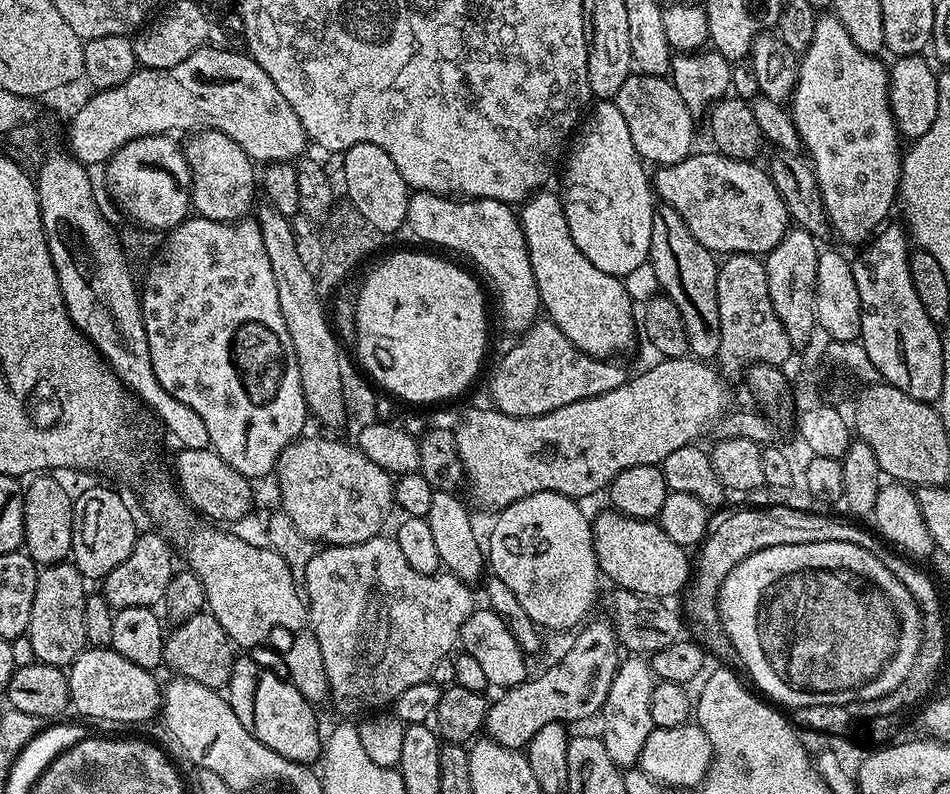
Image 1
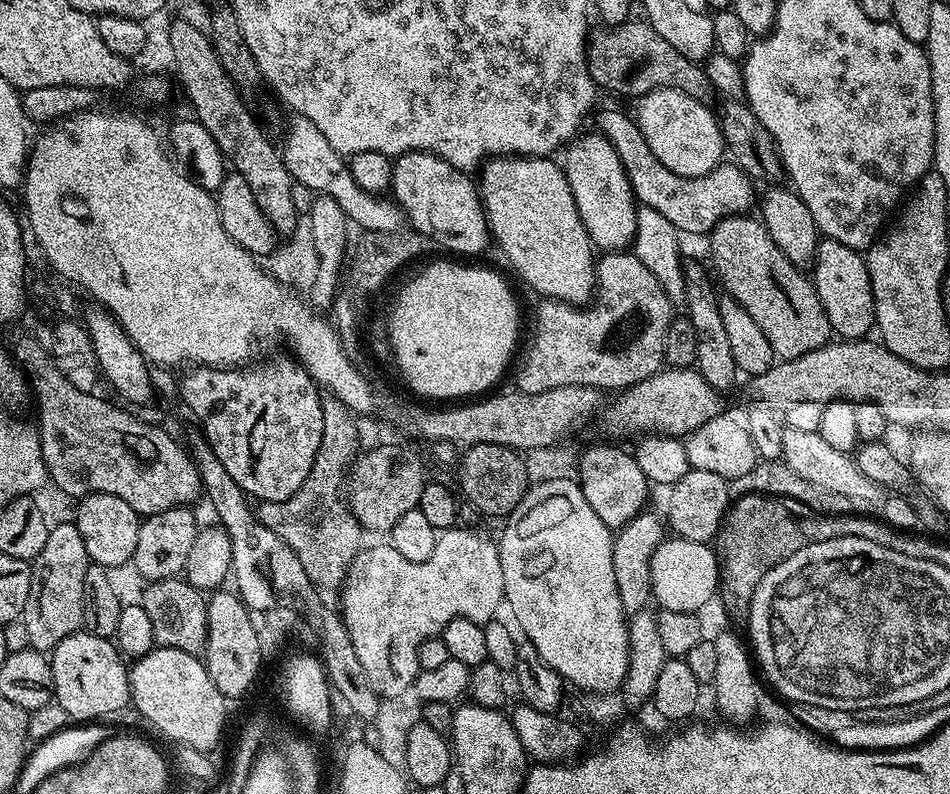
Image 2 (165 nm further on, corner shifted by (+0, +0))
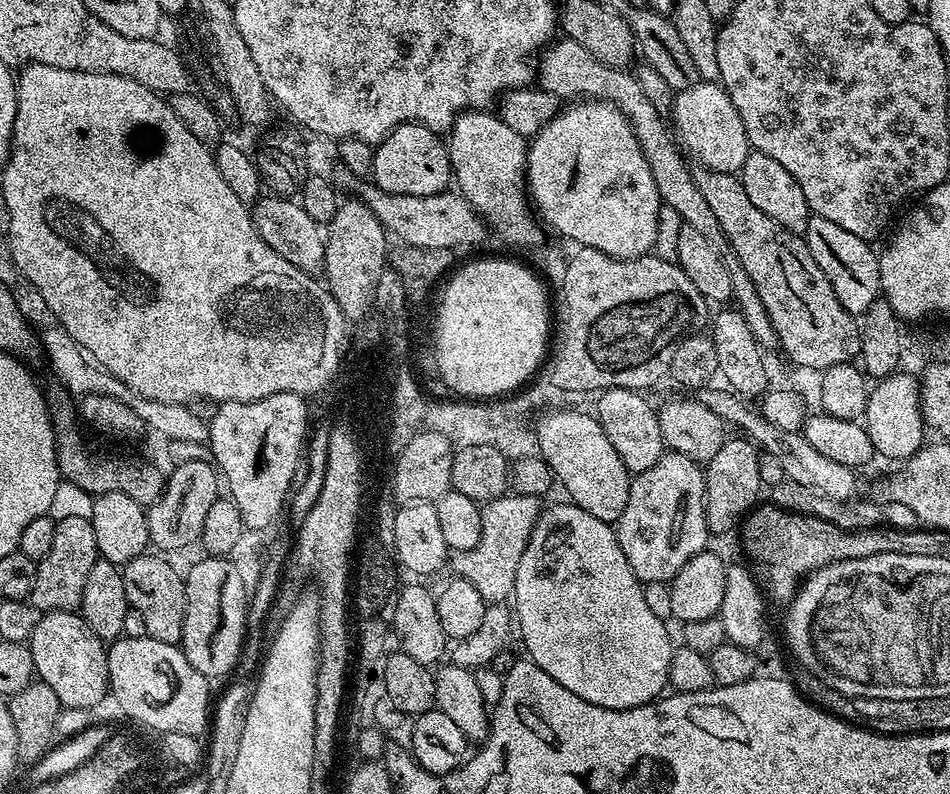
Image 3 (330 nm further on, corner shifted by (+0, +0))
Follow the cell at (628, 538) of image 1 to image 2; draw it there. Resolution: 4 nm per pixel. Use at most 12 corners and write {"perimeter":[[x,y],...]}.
{"perimeter":[[665,538],[652,600],[665,612],[707,606],[720,586],[708,544]]}

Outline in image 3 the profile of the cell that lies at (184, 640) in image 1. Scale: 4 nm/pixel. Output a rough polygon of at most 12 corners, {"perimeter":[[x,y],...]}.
{"perimeter":[[163,555],[123,565],[131,611],[146,636],[184,638],[185,577]]}

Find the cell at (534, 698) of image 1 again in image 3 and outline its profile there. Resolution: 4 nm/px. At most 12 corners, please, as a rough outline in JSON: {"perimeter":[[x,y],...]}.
{"perimeter":[[665,451],[614,527],[641,584],[709,547],[704,468]]}

